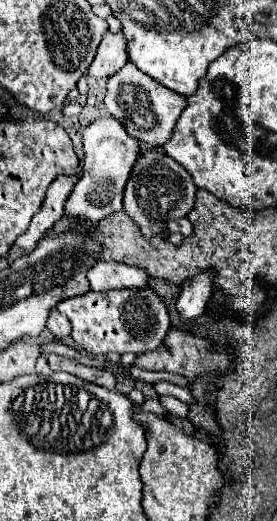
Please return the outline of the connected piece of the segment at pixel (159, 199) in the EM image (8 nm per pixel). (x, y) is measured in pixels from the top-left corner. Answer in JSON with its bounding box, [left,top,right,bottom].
[124,148,198,238]

